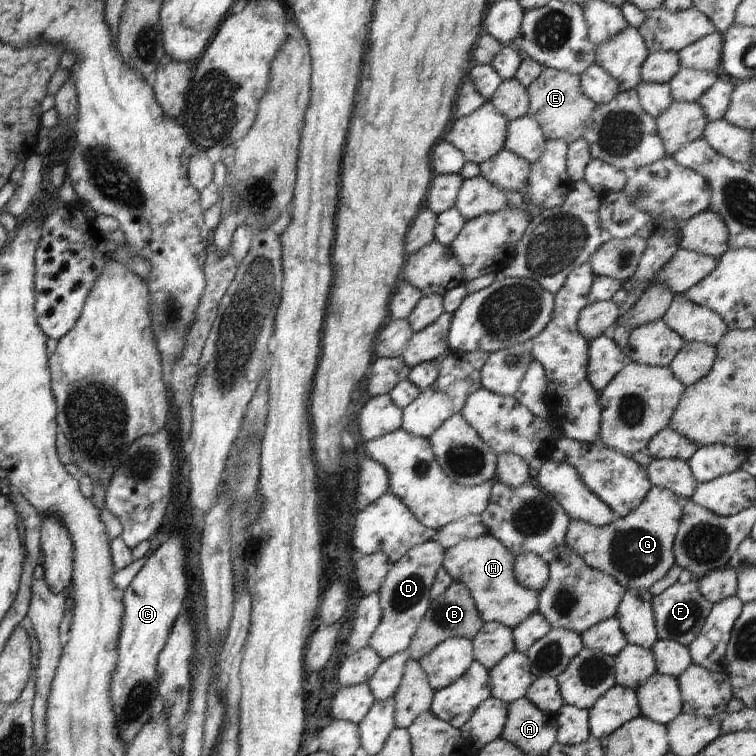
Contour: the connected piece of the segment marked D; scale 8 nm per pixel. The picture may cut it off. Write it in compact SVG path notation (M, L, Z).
M430 540L407 550L402 558L391 563L378 592L382 618L369 640L369 647L373 648L380 658L390 658L409 648L418 624L430 608L430 589L438 569L443 566L444 551L441 544Z

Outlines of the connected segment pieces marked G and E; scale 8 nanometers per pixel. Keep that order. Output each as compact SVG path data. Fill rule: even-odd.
M652 485L636 510L612 524L597 527L590 526L588 522L570 520L564 543L590 568L611 576L623 587L649 589L675 565L674 538L686 502L687 498L674 494L672 490Z
M544 67L542 74L527 86L529 98L528 116L537 122L544 132L546 140L564 140L566 144L574 142L585 129L584 124L597 104L580 90L580 75L562 72Z

